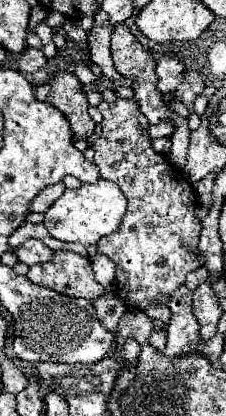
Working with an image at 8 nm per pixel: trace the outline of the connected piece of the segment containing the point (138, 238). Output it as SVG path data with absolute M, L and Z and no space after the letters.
M119 99L115 103L101 101L97 107L103 115L101 123L101 137L93 143L95 159L93 163L99 167L101 179L113 181L119 185L123 195L127 197L127 213L123 217L123 223L119 229L103 239L99 239L97 249L99 253L107 255L115 263L115 295L129 307L145 311L151 305L167 305L171 301L173 291L185 283L187 273L201 267L199 255L197 255L197 243L201 233L201 221L197 219L197 193L193 185L185 179L185 175L171 167L171 163L165 159L165 155L151 149L151 137L147 135L147 119L139 113L137 101Z

